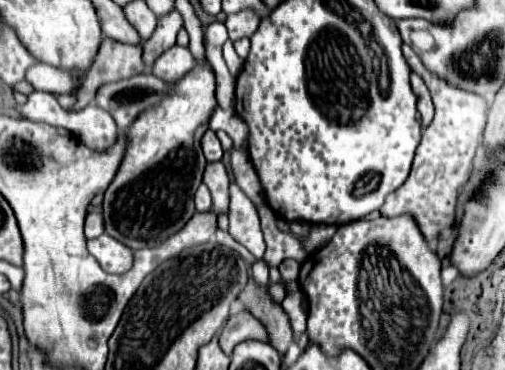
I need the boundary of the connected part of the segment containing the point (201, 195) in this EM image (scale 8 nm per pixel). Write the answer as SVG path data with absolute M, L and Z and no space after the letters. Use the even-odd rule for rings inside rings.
M202 183L196 191L196 211L210 211L212 199L210 199L210 191L208 187Z

